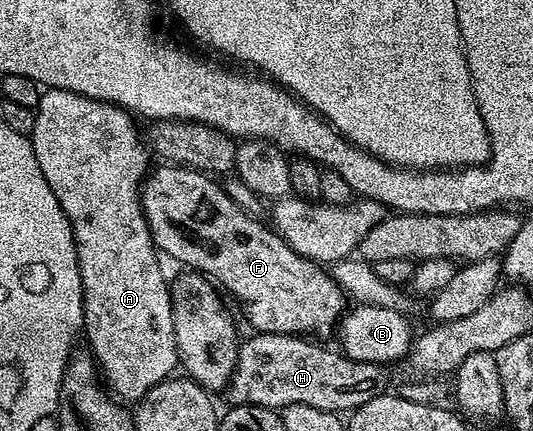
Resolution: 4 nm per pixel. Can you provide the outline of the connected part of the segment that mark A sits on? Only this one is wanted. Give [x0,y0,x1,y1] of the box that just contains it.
[29,88,177,402]

